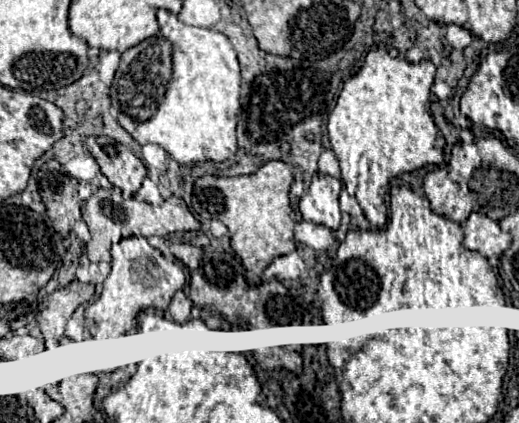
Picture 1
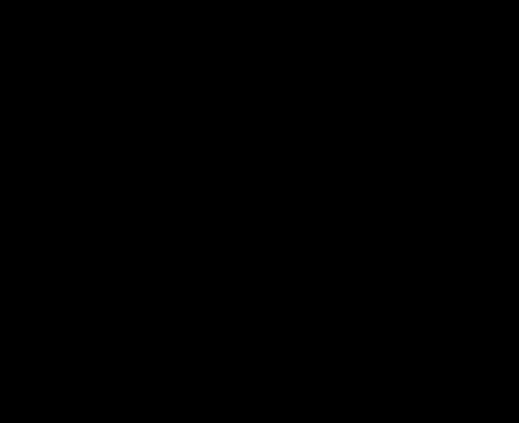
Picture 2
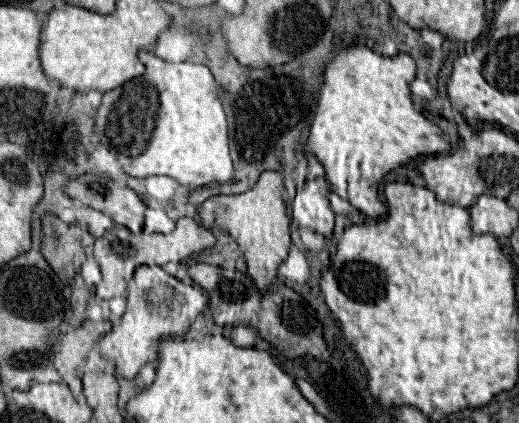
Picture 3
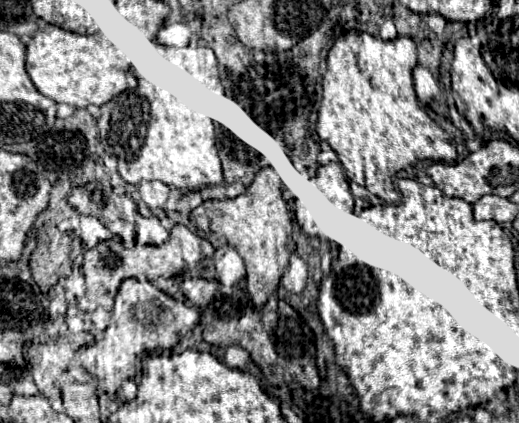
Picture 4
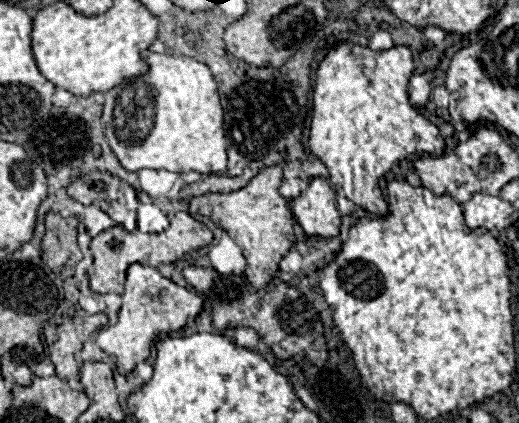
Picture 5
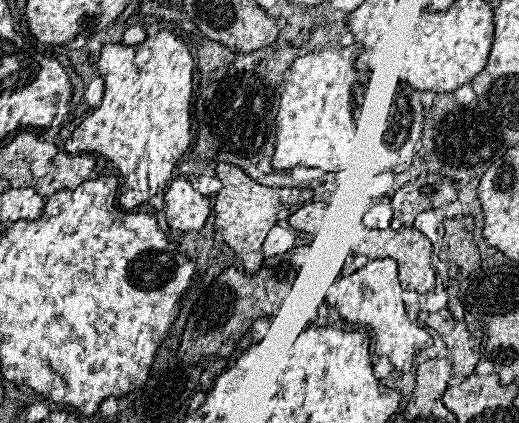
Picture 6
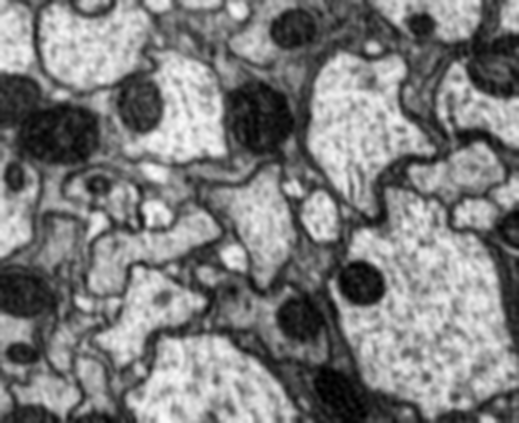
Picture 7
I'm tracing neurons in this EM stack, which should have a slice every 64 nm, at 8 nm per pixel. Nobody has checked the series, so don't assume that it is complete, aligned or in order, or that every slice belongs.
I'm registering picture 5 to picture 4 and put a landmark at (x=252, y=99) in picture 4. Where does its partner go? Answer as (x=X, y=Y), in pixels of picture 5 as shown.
(x=249, y=113)

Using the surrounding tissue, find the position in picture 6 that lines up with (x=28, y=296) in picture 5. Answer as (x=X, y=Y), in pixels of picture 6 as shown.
(x=494, y=299)

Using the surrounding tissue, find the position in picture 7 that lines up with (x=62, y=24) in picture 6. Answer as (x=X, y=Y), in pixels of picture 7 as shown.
(x=448, y=23)

